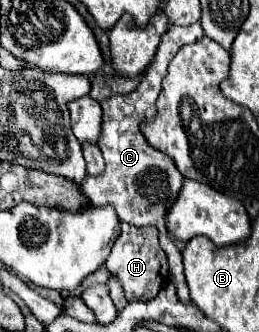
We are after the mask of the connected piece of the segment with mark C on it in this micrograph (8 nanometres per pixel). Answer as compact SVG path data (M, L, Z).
M194 23L188 27L174 27L172 25L162 35L156 57L150 63L150 67L146 69L146 77L140 81L140 85L124 97L110 97L110 99L100 101L100 105L104 109L104 121L102 121L102 135L100 135L98 147L104 155L106 171L96 179L86 177L80 183L82 193L88 197L88 201L92 205L98 205L98 207L100 205L112 205L116 209L120 221L126 221L128 225L134 225L134 227L154 225L158 229L160 245L164 247L164 251L168 255L170 281L176 285L178 297L182 303L190 303L190 297L188 297L188 287L186 287L184 273L182 273L182 255L174 247L172 239L168 237L166 213L168 213L168 207L172 207L172 203L176 201L176 195L180 193L184 177L174 167L176 163L172 163L172 159L168 159L168 155L164 155L162 151L156 151L144 139L144 133L140 131L140 123L144 123L144 119L156 117L156 99L160 95L162 79L168 73L168 63L172 61L176 51L182 45L200 41L202 37L204 37L204 29L200 27L200 23Z

